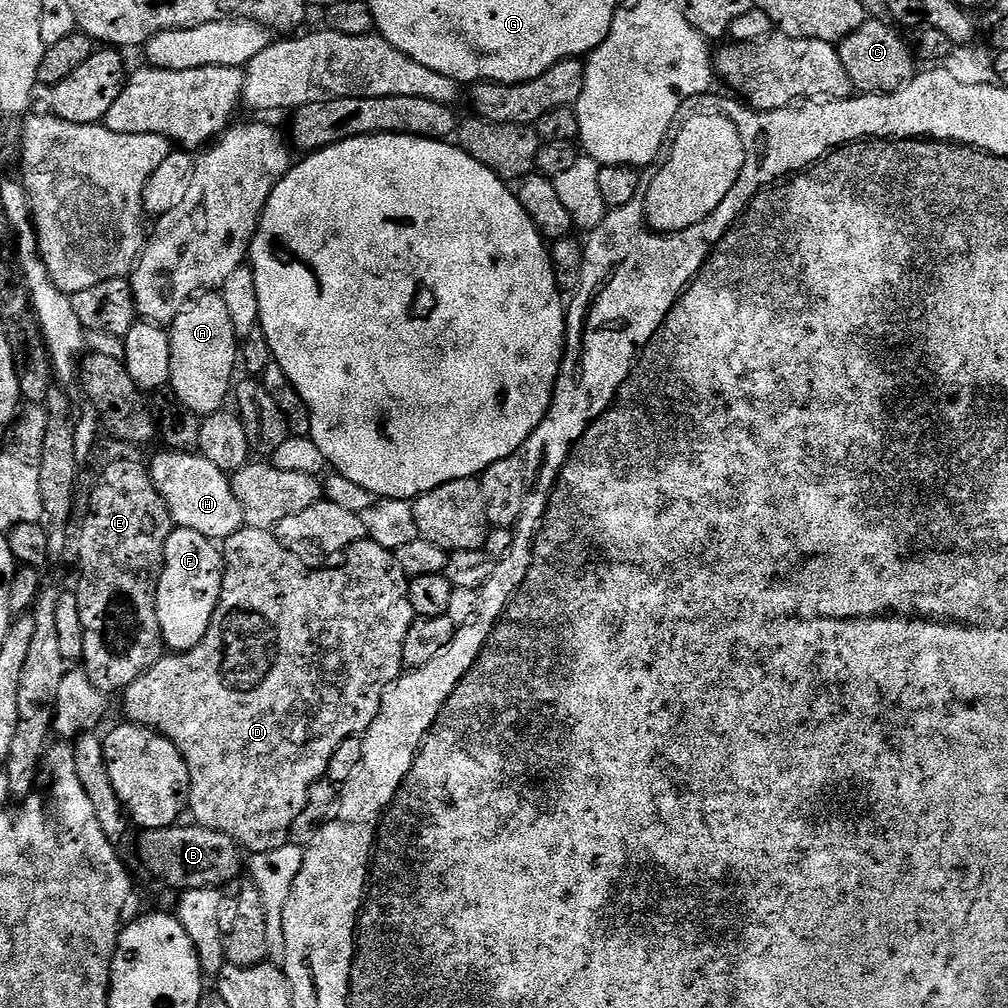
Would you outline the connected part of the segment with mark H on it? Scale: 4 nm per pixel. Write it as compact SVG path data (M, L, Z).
M165 451L149 459L149 472L177 527L198 530L204 537L222 542L245 525L243 506L233 491L229 473L198 452Z

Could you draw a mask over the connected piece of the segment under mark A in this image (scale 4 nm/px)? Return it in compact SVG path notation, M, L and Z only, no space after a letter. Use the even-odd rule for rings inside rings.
M197 295L184 311L173 318L168 337L173 397L201 418L221 411L227 400L229 403L237 379L238 357L242 352L242 340L236 335L223 295Z

